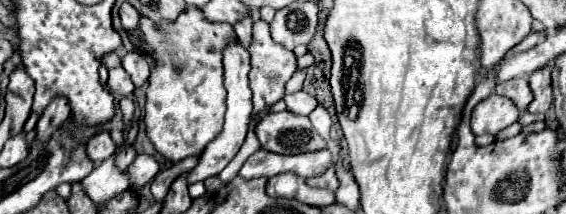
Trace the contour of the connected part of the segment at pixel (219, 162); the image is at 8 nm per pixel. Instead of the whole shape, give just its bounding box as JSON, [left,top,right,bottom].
[189,44,251,184]

